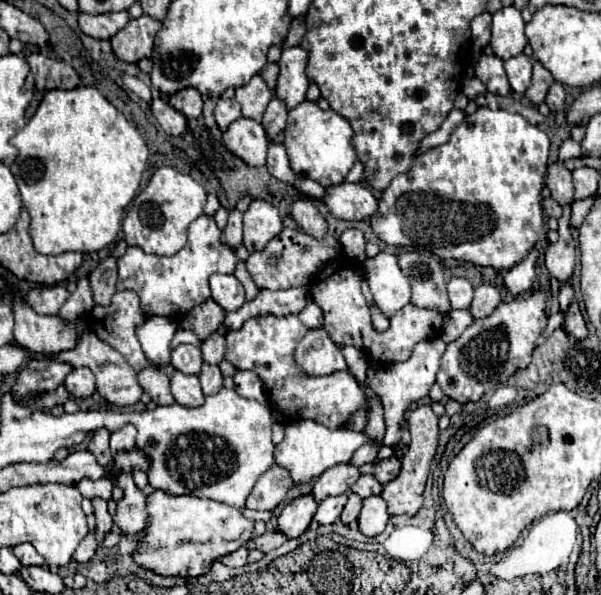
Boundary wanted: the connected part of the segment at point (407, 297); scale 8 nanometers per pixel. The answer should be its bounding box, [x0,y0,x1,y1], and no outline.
[363,253,411,317]

